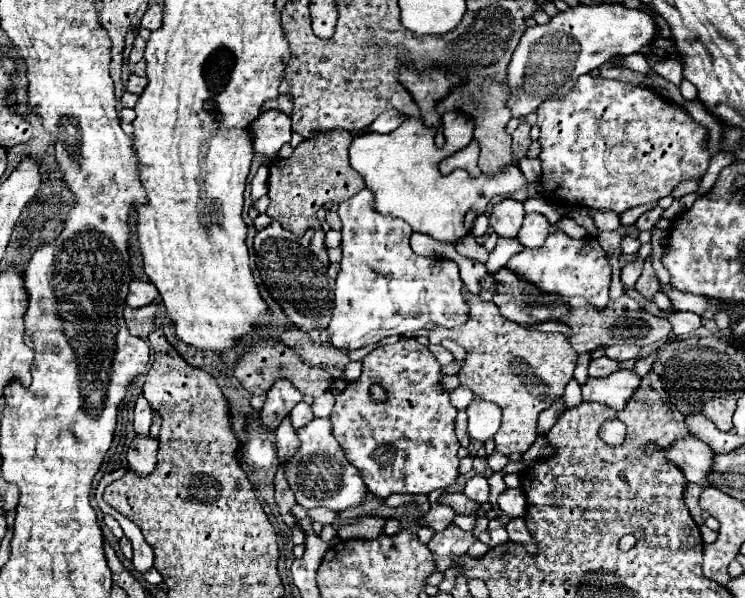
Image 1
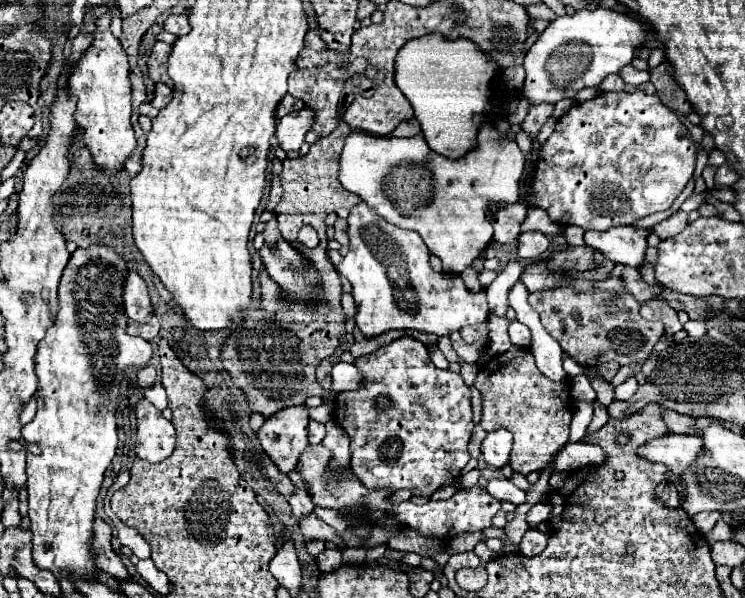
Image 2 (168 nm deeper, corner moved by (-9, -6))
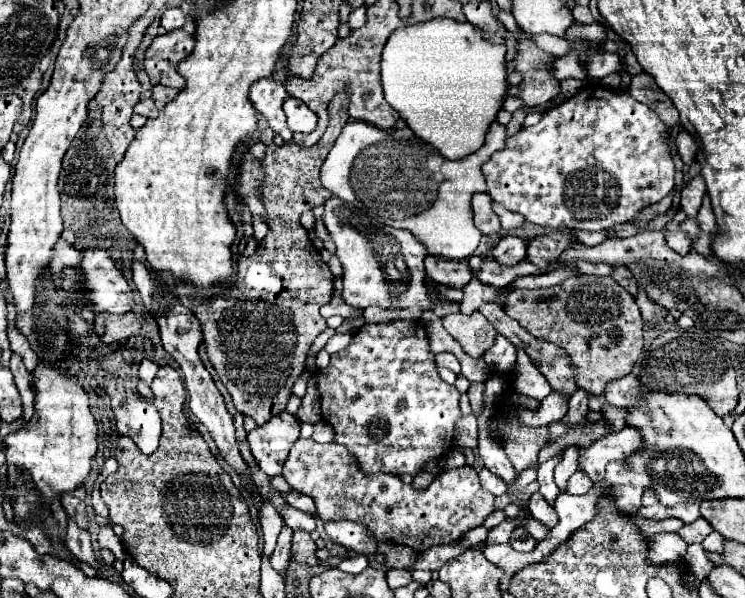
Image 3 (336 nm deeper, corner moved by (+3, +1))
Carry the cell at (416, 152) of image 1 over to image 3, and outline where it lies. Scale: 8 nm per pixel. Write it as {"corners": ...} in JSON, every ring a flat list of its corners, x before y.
{"corners":[[350,121,328,153,320,179,330,193,356,209,382,215,390,227,412,231,414,237,428,247,430,255,462,261,476,253,482,237,470,211,472,195,476,191,486,191,480,167,494,151,504,149,504,141,506,127,494,121,486,135,486,143,476,153,458,161,448,161,408,127,400,131,376,129,370,123]]}

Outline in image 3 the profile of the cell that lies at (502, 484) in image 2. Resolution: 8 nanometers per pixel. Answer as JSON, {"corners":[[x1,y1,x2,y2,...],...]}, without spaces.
{"corners":[[484,467,478,475,480,475,480,485,482,485,484,489,488,489,490,493,494,493,494,495,506,493,506,483,504,483,500,477,492,475,492,471,488,471,486,467]]}

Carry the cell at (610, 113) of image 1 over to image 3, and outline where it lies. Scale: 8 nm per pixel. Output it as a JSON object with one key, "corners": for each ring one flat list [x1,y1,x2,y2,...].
{"corners":[[588,87,588,89,580,91,580,93,576,93,572,99,564,101,562,105,556,105,550,111,542,113,542,119,536,125,522,127,516,135,508,137,504,149,496,151,492,155,492,159,482,165,482,173,484,173,486,185,488,185,490,197,494,201,502,203,508,211,520,213,526,221,530,221,534,225,550,227,550,229,566,227,566,229,572,229,572,231,576,231,576,229,606,231,606,229,610,229,610,227,614,227,618,223,632,221,644,207,660,201,662,197,666,197,674,189,674,161,672,161,668,145,666,145,666,135,668,133,670,133,670,129,660,121,660,117,652,109,648,109,644,103,638,103,636,99,632,99,630,93,622,93,622,91,616,91,616,89,610,91,608,87]]}

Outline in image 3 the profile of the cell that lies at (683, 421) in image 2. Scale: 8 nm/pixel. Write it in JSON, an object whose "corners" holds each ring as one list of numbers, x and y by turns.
{"corners":[[632,373,608,383,602,395,606,397,610,405,616,405,616,407,628,407,628,405,642,403,642,397,638,395,638,379]]}

